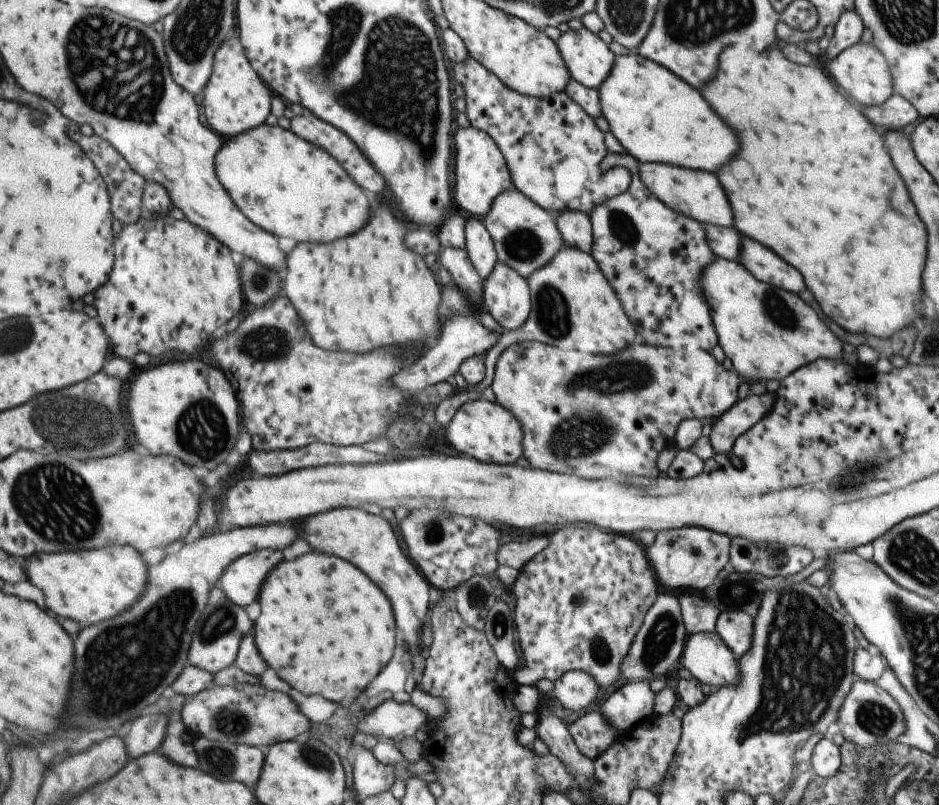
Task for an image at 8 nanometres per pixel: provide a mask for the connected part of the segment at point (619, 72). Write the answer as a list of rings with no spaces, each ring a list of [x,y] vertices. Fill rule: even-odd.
[[[634,51],[614,56],[608,77],[596,91],[608,131],[639,163],[663,162],[713,172],[737,150],[733,132],[711,112],[697,90]]]

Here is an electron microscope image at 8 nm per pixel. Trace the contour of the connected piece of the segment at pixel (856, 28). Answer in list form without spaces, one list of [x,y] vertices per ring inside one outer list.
[[[854,9],[841,13],[833,25],[833,35],[828,40],[825,51],[827,58],[832,59],[847,47],[858,43],[863,28],[862,20]]]

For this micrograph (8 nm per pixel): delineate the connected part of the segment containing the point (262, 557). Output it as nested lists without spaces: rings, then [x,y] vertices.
[[[257,549],[237,557],[220,574],[217,585],[225,593],[226,600],[234,605],[245,607],[257,600],[263,578],[269,570],[281,562],[281,552]]]

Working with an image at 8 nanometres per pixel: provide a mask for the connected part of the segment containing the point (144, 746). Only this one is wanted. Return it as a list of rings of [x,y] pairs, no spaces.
[[[161,714],[141,716],[133,722],[131,732],[123,738],[127,744],[127,752],[131,758],[141,758],[149,752],[155,752],[161,740],[166,737],[167,721]]]

